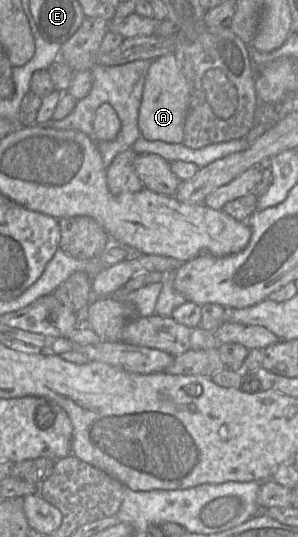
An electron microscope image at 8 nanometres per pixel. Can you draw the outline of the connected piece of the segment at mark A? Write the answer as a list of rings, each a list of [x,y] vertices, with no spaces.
[[[174,53],[152,61],[143,87],[142,100],[138,113],[138,126],[141,135],[150,141],[181,143],[184,138],[184,122],[190,103],[190,87]]]

